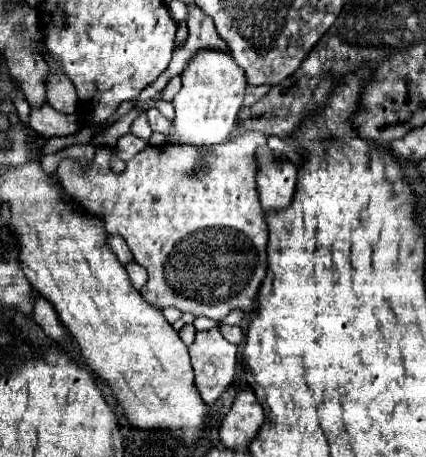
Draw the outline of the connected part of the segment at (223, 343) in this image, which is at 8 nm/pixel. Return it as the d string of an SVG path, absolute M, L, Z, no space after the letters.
M207 330L207 332L197 332L195 342L189 346L189 356L191 356L191 366L195 372L195 386L199 396L203 398L205 404L213 404L233 382L235 376L235 364L237 364L237 346L221 338L219 330Z

